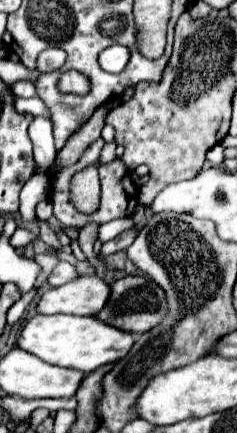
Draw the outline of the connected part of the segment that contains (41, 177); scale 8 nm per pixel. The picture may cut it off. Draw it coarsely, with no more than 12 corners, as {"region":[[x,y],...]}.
{"region":[[34,174],[20,192],[20,216],[36,220],[34,206],[49,195],[50,176]]}

